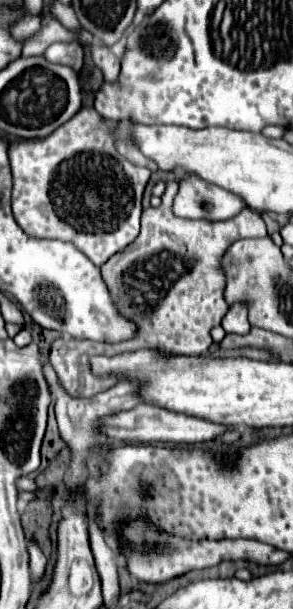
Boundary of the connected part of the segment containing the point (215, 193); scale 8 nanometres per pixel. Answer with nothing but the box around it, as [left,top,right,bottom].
[172,174,246,222]

